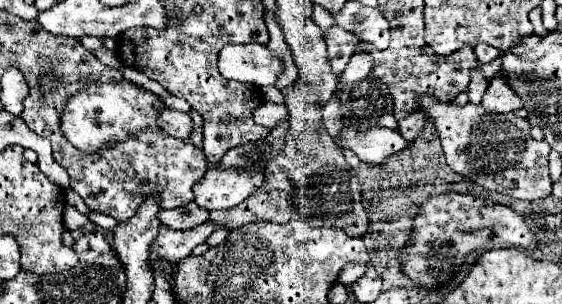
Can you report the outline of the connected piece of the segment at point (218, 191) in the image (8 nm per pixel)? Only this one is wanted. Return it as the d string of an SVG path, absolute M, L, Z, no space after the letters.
M208 168L204 178L194 184L194 202L204 208L204 210L228 210L238 206L242 200L246 200L256 188L264 184L264 172L262 170L252 170L252 174L244 170L218 170L218 168Z

